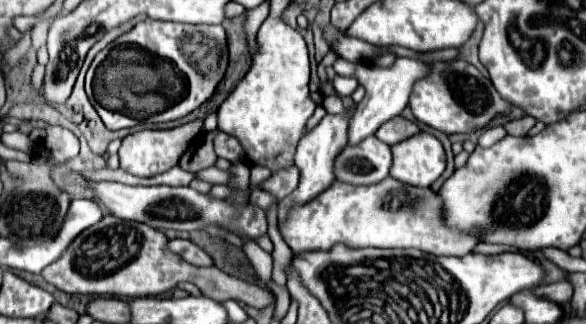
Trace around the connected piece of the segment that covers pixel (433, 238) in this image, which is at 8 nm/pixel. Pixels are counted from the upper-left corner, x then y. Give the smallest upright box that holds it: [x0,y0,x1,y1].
[280,177,478,255]

